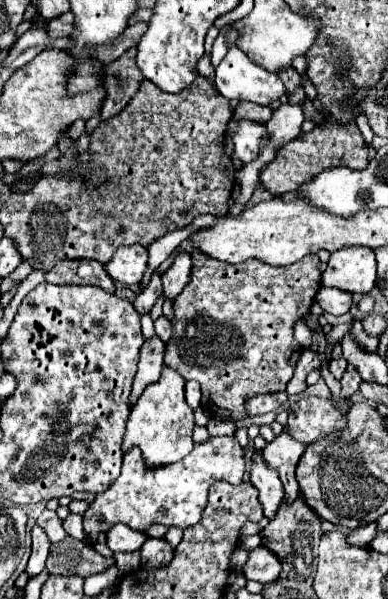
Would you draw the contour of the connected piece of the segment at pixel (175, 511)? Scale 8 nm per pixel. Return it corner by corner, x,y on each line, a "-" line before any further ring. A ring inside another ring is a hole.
211,437
205,443
195,445
195,449
181,461
161,467
147,467
141,449
133,447
125,453
123,471
117,481
103,493
95,495
95,501
83,515
85,541
91,546
97,543
97,535
105,533
115,523
125,523
135,531
145,531
151,525
165,527
189,527
201,519
201,513
207,505
209,485
217,479
225,479
233,485
241,483
245,475
243,447
235,437

